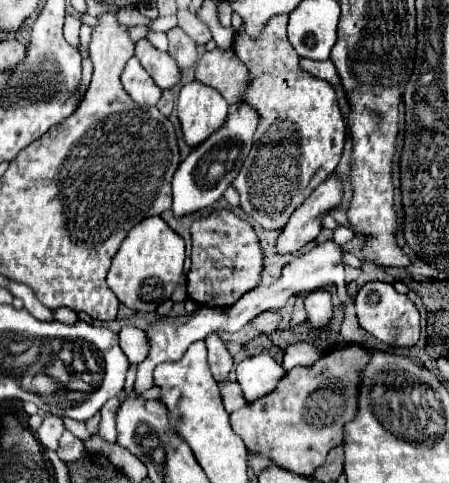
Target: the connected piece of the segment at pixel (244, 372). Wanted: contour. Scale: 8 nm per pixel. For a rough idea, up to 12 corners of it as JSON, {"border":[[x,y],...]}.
{"border":[[270,354],[236,368],[248,402],[272,392],[286,370]]}

